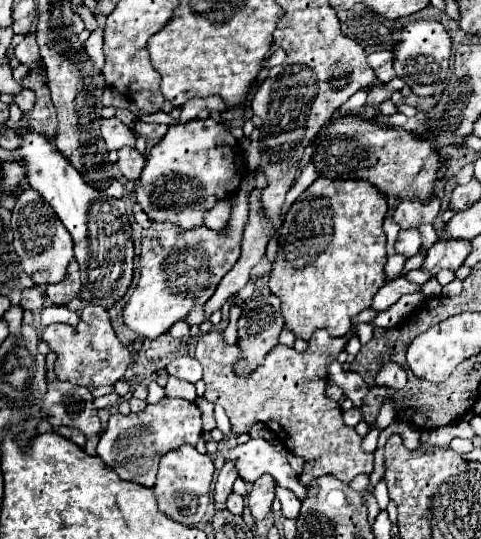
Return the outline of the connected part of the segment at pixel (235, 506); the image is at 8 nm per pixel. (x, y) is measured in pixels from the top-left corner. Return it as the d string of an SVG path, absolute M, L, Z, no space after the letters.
M231 494L229 496L229 500L227 500L227 510L231 512L231 514L243 514L243 508L245 508L245 498L243 496L239 496L239 494Z

